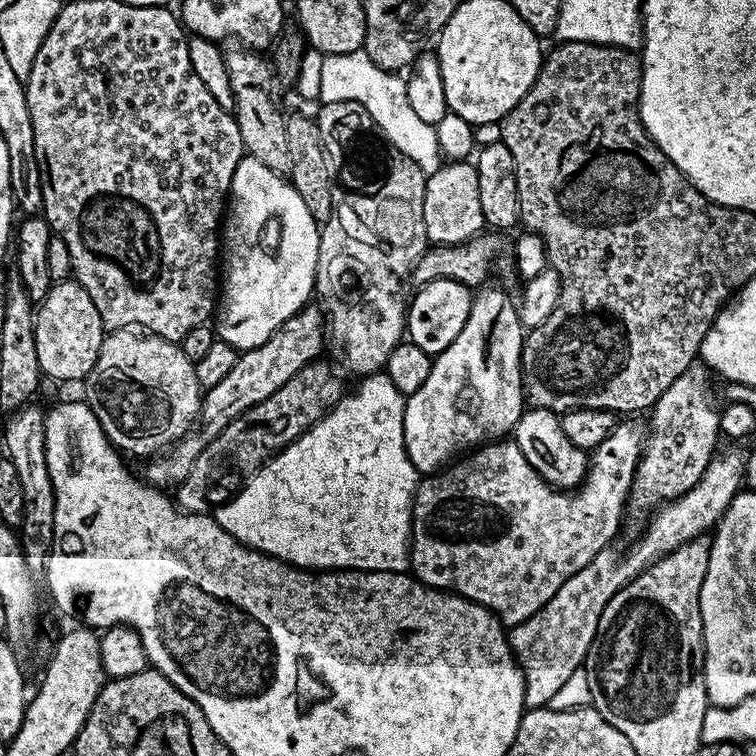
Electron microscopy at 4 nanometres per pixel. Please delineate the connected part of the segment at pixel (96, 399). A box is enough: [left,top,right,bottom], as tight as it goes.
[82,330,202,458]

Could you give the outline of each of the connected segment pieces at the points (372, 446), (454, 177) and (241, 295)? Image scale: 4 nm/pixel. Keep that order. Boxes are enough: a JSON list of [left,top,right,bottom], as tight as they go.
[[214,371,418,572],[423,162,486,245],[214,155,321,350]]

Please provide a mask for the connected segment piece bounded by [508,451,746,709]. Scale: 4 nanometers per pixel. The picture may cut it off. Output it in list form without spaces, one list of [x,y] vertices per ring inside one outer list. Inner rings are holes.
[[[724,452],[713,456],[710,466],[702,474],[702,478],[686,494],[671,501],[659,509],[647,521],[648,529],[644,537],[636,544],[636,549],[629,556],[615,552],[609,546],[589,562],[578,574],[571,576],[526,622],[515,625],[508,632],[508,642],[512,645],[512,655],[520,665],[524,675],[524,707],[542,708],[548,705],[550,698],[578,670],[588,657],[590,646],[594,642],[594,634],[598,630],[598,622],[602,618],[602,610],[638,573],[644,571],[649,564],[662,556],[673,552],[679,544],[697,539],[703,528],[715,529],[724,517],[724,511],[730,506],[736,493],[741,491],[744,480],[745,453]]]

